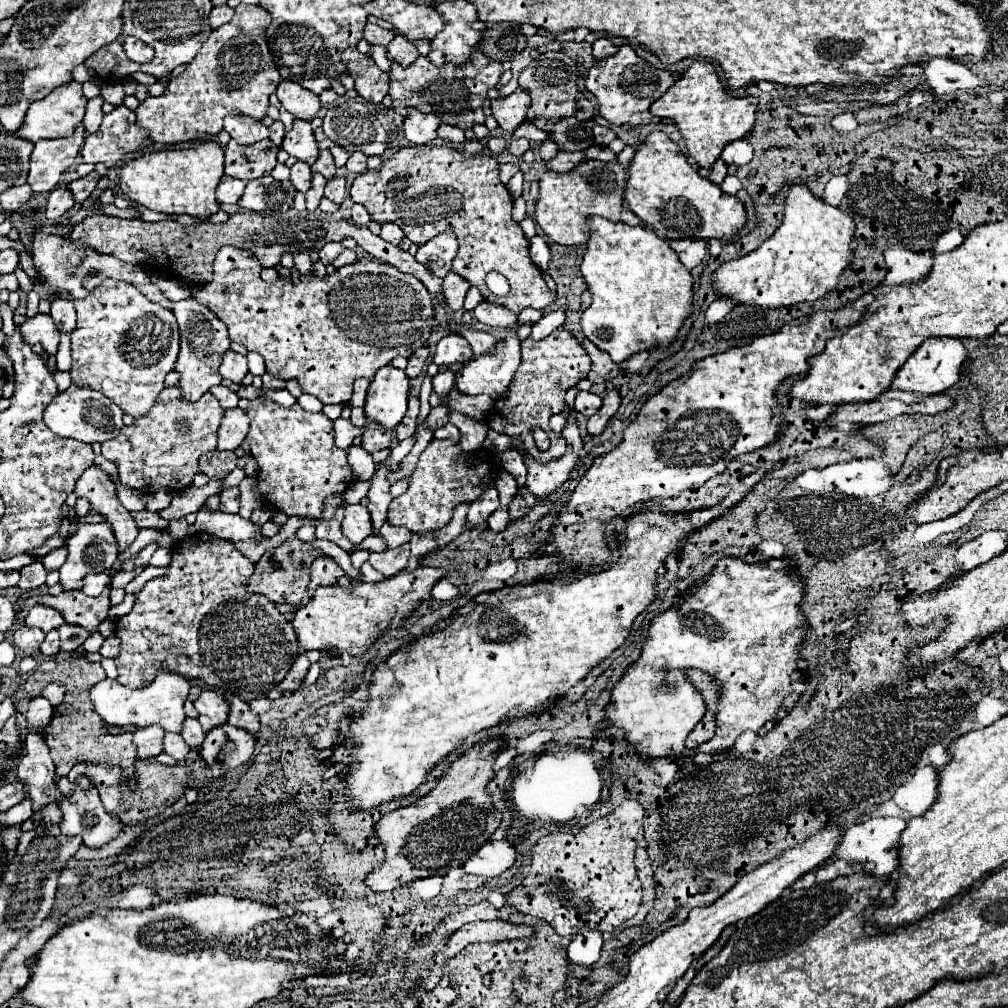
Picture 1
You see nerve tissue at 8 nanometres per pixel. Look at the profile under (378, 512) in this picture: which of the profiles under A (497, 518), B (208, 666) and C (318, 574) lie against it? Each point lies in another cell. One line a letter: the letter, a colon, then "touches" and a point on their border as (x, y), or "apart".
A: apart
B: apart
C: apart

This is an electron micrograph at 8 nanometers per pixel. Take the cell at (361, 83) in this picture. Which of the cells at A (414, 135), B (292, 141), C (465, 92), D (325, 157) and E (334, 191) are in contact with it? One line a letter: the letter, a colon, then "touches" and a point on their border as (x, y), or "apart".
A: apart
B: apart
C: touches (388, 82)
D: apart
E: apart

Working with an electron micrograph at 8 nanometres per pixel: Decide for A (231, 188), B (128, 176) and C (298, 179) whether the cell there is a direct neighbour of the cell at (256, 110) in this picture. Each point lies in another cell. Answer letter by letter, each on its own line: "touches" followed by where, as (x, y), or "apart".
A: apart
B: touches (200, 140)
C: apart

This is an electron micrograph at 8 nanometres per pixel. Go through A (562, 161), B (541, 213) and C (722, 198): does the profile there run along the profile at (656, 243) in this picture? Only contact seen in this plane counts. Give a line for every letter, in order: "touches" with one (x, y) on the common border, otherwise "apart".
A: apart
B: touches (600, 216)
C: touches (654, 232)

